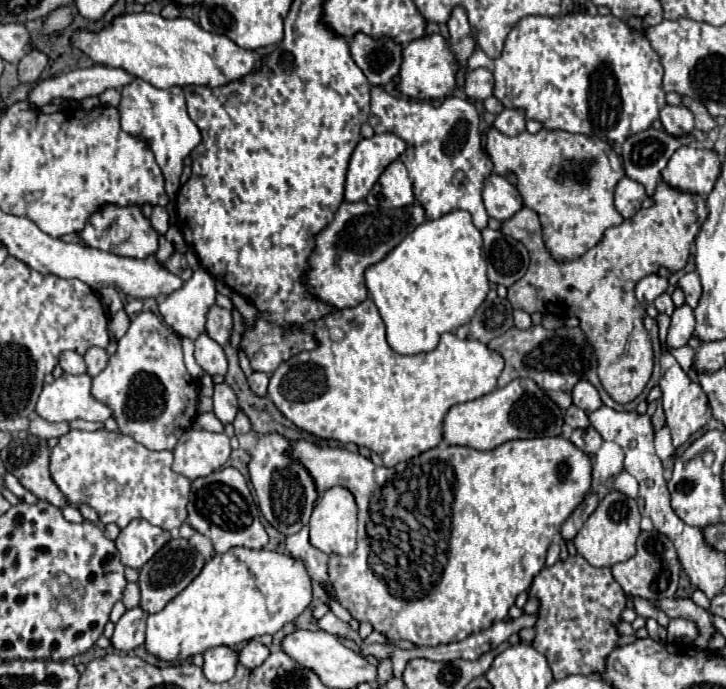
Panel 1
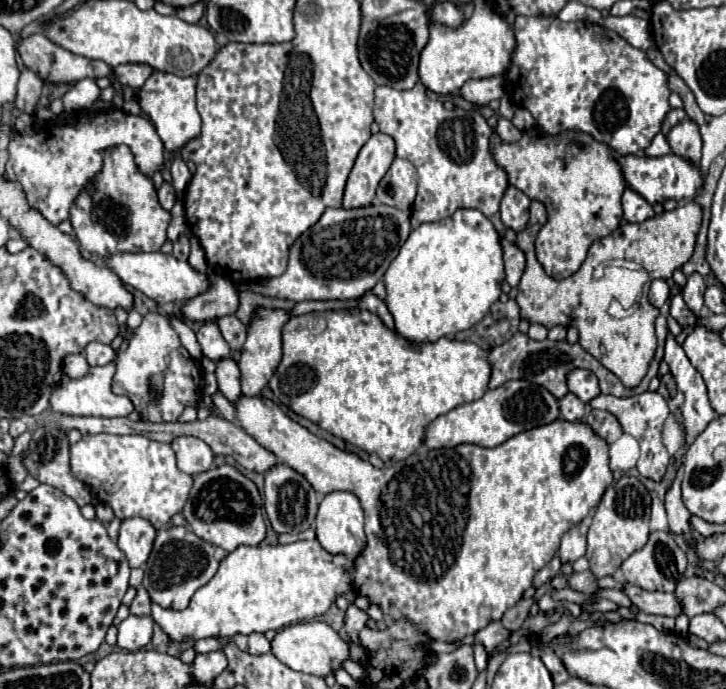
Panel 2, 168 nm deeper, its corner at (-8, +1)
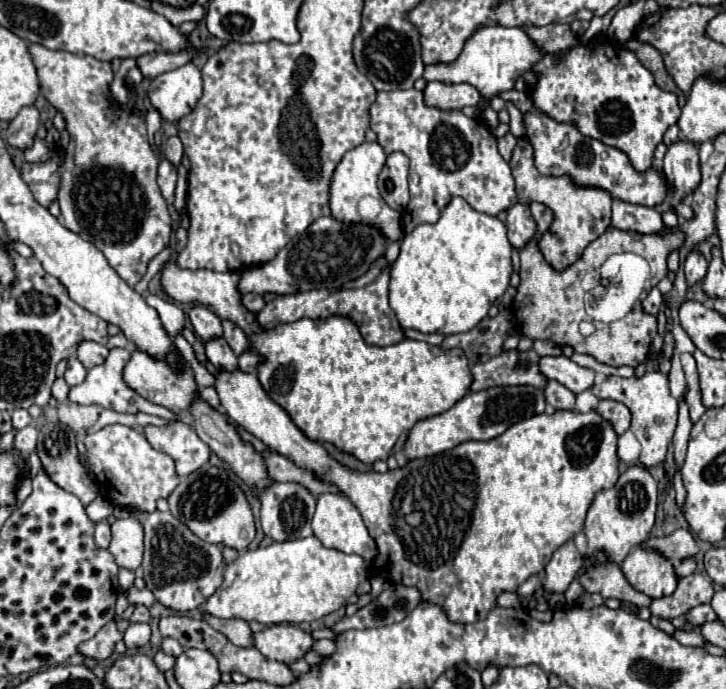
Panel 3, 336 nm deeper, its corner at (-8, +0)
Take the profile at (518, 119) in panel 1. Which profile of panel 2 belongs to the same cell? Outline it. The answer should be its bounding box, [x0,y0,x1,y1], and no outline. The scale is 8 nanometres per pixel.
[495,118,521,142]

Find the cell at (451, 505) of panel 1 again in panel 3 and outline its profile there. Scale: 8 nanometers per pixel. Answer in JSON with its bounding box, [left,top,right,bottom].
[215,369,619,623]

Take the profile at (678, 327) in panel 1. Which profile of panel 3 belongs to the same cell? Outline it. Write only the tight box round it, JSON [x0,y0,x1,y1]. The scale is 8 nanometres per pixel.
[683,251,707,285]

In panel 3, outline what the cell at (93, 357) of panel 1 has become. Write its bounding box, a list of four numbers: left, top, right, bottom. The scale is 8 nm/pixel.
[77,341,109,369]

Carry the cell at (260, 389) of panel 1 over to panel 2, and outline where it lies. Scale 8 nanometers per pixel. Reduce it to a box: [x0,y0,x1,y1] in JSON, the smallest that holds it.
[241,310,289,396]

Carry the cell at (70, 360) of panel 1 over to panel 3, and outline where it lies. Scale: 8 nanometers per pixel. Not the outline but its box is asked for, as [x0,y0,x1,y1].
[65,357,87,387]

